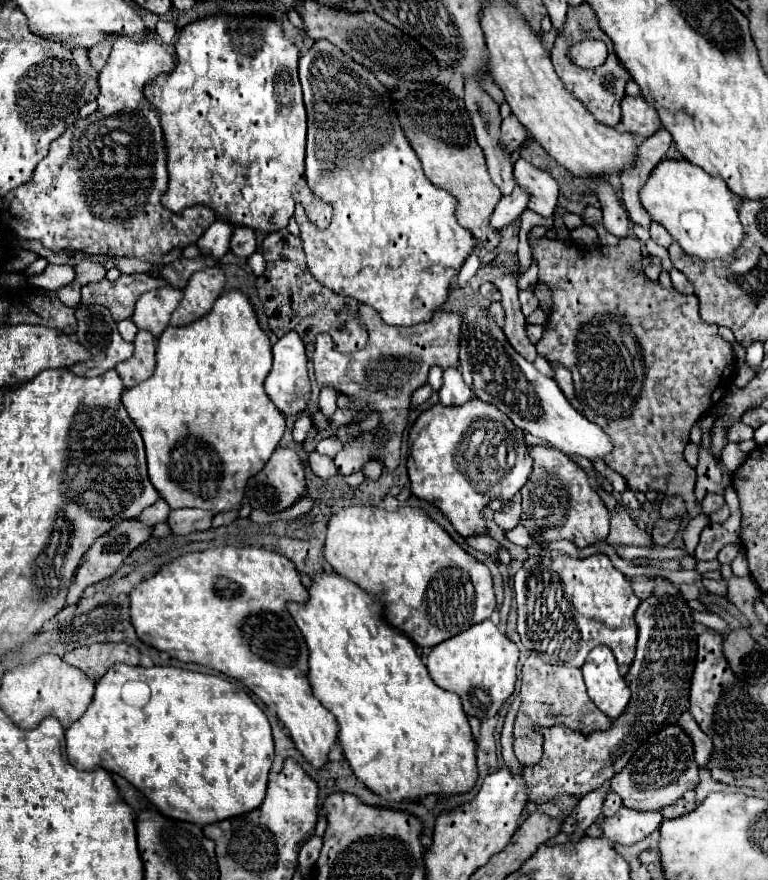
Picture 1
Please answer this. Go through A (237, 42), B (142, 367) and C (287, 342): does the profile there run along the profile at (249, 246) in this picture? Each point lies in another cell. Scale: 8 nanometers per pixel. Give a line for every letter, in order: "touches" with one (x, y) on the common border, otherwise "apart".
A: touches (246, 226)
B: apart
C: apart

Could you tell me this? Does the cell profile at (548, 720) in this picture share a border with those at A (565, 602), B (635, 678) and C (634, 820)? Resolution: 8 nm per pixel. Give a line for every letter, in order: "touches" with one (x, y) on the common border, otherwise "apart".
A: touches (552, 663)
B: touches (577, 730)
C: apart

